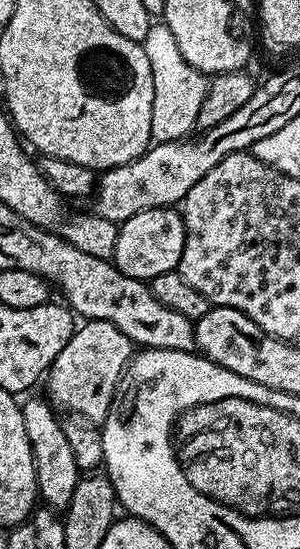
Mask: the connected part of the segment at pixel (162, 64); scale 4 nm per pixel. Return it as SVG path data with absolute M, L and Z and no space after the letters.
M153 23L151 30L147 30L144 45L147 62L151 62L151 78L155 82L155 102L151 102L153 140L158 144L184 140L192 133L189 131L197 128L199 106L203 106L207 77L205 73L195 70L195 66L191 66L183 54L179 54L175 34L171 34L165 23Z

